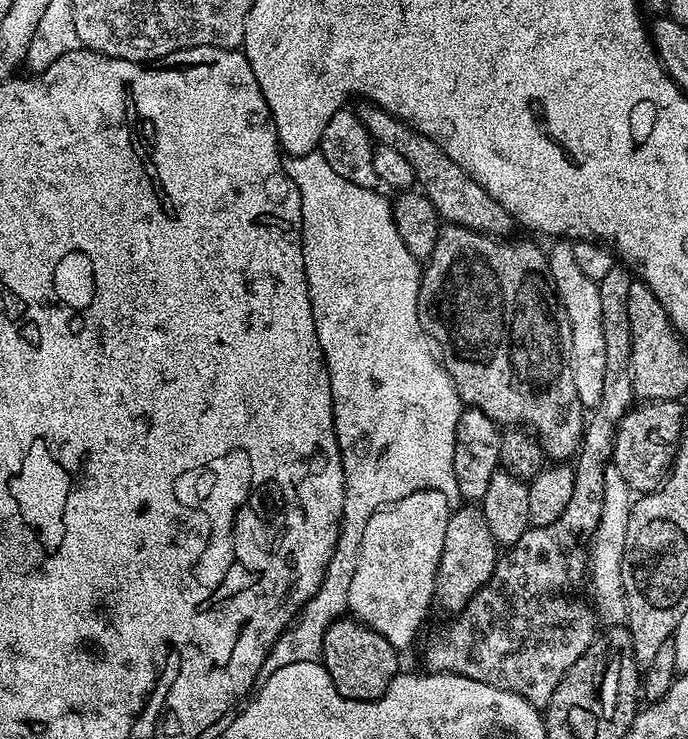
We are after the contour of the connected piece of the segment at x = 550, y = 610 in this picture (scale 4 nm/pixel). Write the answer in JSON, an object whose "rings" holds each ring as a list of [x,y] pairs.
{"rings":[[[613,266],[609,274],[598,282],[601,299],[602,338],[605,340],[605,375],[602,377],[602,398],[582,428],[582,439],[578,444],[578,455],[574,460],[574,494],[570,503],[562,510],[558,522],[550,526],[528,527],[511,546],[499,553],[494,574],[466,602],[462,611],[455,613],[453,624],[436,628],[424,640],[424,664],[429,673],[449,672],[455,676],[474,678],[474,682],[486,682],[495,688],[510,690],[526,698],[536,708],[544,710],[550,702],[559,682],[582,658],[598,635],[598,616],[593,605],[584,601],[580,591],[586,588],[586,573],[589,571],[589,549],[592,536],[602,518],[604,468],[612,458],[612,443],[616,440],[616,427],[620,419],[633,407],[632,376],[629,374],[630,324],[626,315],[626,296],[632,281],[631,273],[622,266]]]}

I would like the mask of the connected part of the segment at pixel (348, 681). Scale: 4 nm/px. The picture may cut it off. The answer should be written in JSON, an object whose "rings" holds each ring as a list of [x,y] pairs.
{"rings":[[[352,618],[335,620],[328,627],[328,633],[324,635],[323,666],[330,674],[338,694],[342,694],[351,700],[376,700],[382,694],[386,694],[390,682],[398,675],[402,668],[400,660],[396,656],[399,656],[398,649],[390,646],[390,642],[386,642],[386,638],[382,638],[380,634]]]}

